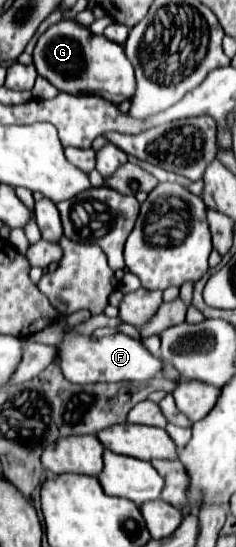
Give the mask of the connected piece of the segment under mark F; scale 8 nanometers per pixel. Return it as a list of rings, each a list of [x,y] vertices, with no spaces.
[[[69,333],[59,345],[59,361],[61,371],[71,383],[119,383],[119,381],[149,381],[157,373],[163,371],[163,361],[153,357],[141,339],[127,337],[123,333],[113,333],[101,339],[81,337],[77,333]]]

